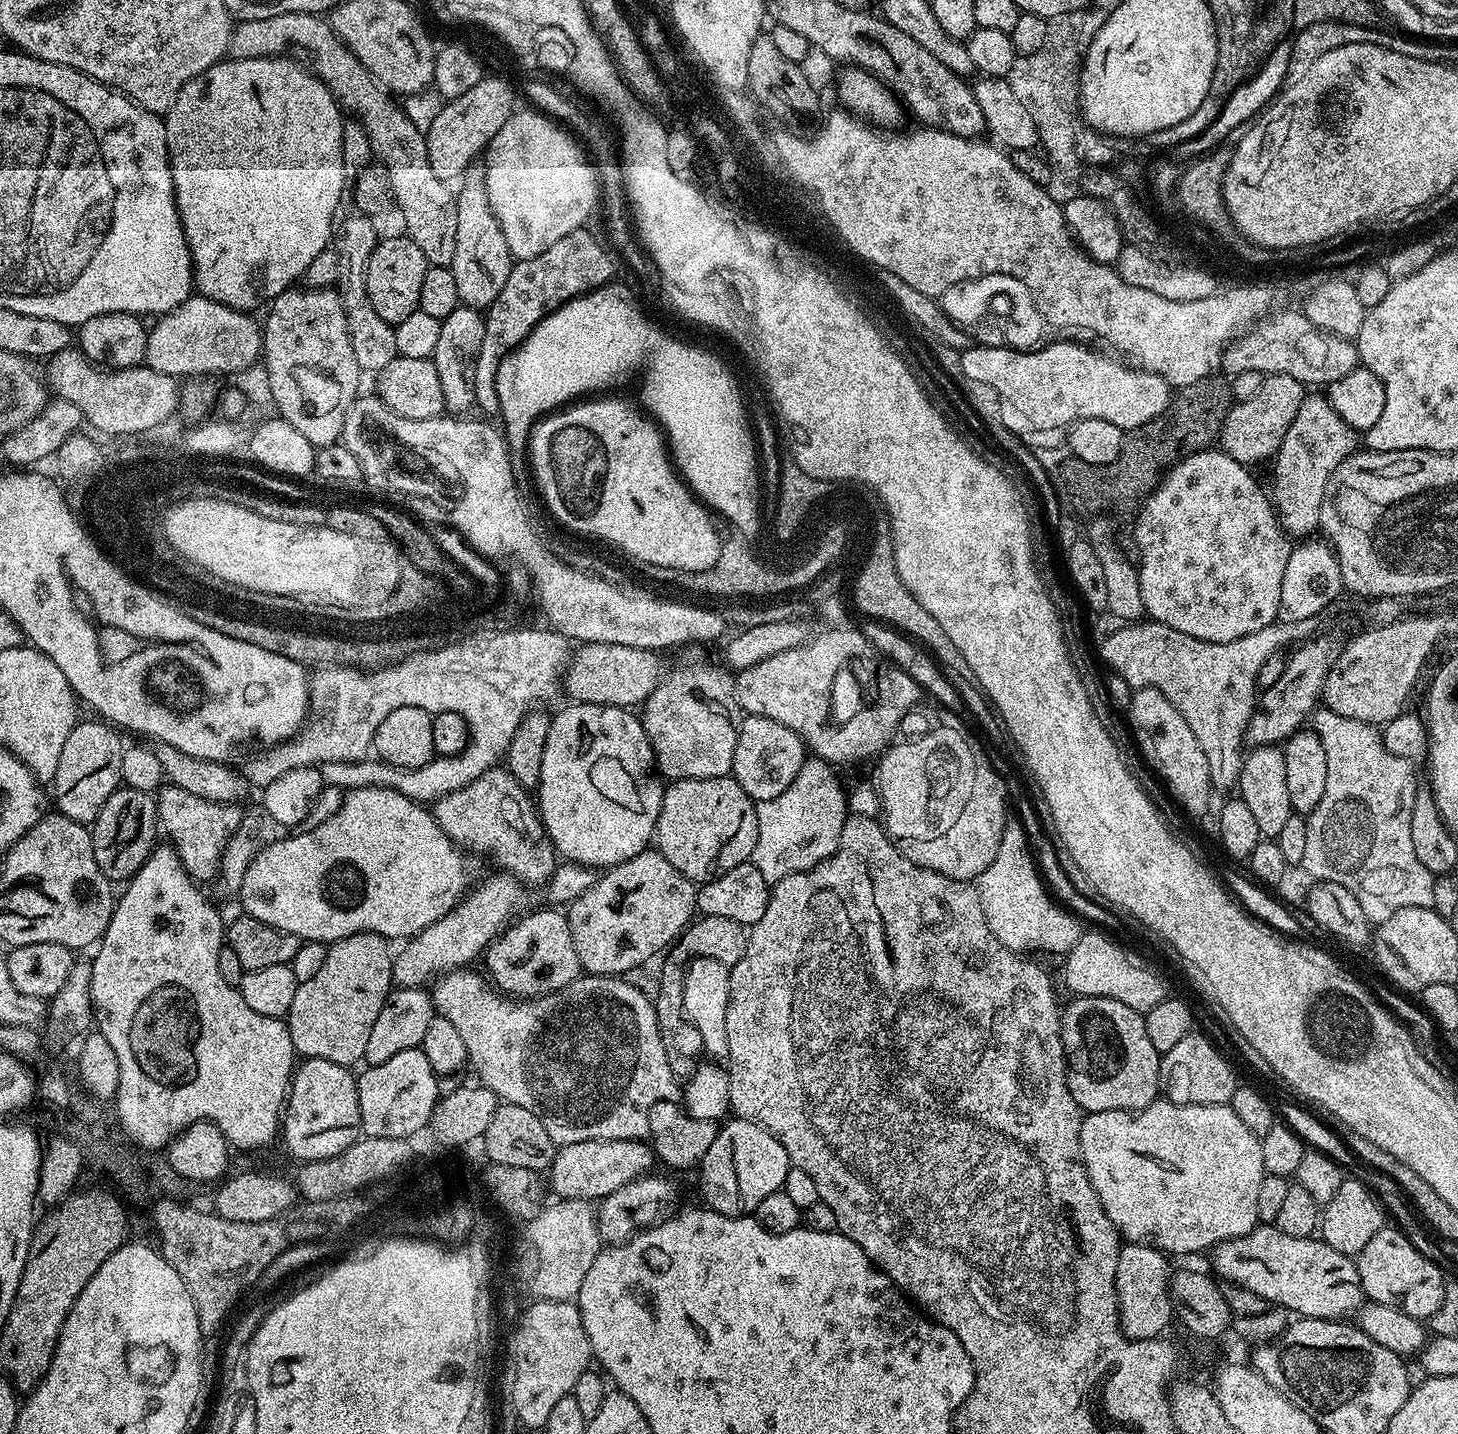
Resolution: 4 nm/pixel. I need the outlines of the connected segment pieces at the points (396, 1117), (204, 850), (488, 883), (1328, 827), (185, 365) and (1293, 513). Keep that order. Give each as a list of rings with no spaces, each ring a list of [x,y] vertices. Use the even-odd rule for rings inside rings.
[[[423,1047],[402,1050],[394,1054],[394,1058],[386,1058],[381,1064],[368,1064],[365,1069],[356,1076],[360,1126],[364,1136],[412,1138],[423,1124],[425,1127],[431,1121],[442,1087]]]
[[[165,783],[155,793],[156,819],[167,843],[178,854],[186,874],[197,882],[215,881],[220,871],[220,855],[230,838],[240,828],[241,807],[237,804],[219,804],[197,798],[187,790]]]
[[[500,870],[495,874],[497,876],[486,877],[480,885],[477,883],[460,903],[442,914],[438,922],[430,922],[426,930],[411,937],[403,945],[405,948],[393,955],[392,982],[395,987],[424,988],[449,972],[467,969],[471,965],[468,963],[474,959],[477,961],[509,924],[529,911],[526,885],[506,871]]]
[[[1321,707],[1311,717],[1310,724],[1322,742],[1322,750],[1326,752],[1326,791],[1322,793],[1322,802],[1318,802],[1318,806],[1314,806],[1314,810],[1309,812],[1306,817],[1308,821],[1308,837],[1306,838],[1306,854],[1302,865],[1303,871],[1308,871],[1313,876],[1311,878],[1313,881],[1329,880],[1330,882],[1338,882],[1342,886],[1346,886],[1346,890],[1350,890],[1350,894],[1354,894],[1354,898],[1358,898],[1366,918],[1373,925],[1381,924],[1383,920],[1390,918],[1390,914],[1394,914],[1399,908],[1409,908],[1410,906],[1430,908],[1434,902],[1434,894],[1432,893],[1434,877],[1430,870],[1426,870],[1426,866],[1422,866],[1422,862],[1418,862],[1418,854],[1414,854],[1414,842],[1410,839],[1410,818],[1414,810],[1418,787],[1416,776],[1412,773],[1412,768],[1414,768],[1413,761],[1386,750],[1381,729],[1377,725],[1367,724],[1354,718],[1342,718],[1342,714],[1334,714],[1325,707]]]
[[[193,294],[182,306],[173,312],[166,313],[155,321],[156,325],[148,328],[148,345],[144,355],[147,367],[158,374],[177,378],[204,378],[200,376],[224,376],[227,372],[244,372],[252,363],[262,356],[262,328],[259,323],[251,320],[247,311],[230,308],[225,304],[214,302],[210,298]]]
[[[1305,395],[1302,406],[1298,406],[1298,414],[1292,416],[1290,426],[1286,430],[1286,438],[1282,438],[1271,461],[1273,464],[1270,496],[1274,501],[1280,526],[1289,537],[1308,538],[1319,529],[1322,502],[1326,498],[1330,474],[1334,474],[1341,462],[1357,451],[1357,448],[1356,429],[1342,422],[1342,418],[1338,418],[1327,395]]]

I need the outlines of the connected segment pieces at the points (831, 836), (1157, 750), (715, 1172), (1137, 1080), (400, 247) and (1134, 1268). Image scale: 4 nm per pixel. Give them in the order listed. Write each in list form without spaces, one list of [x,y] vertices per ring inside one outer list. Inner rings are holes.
[[[805,759],[802,770],[794,774],[794,782],[778,794],[778,798],[757,803],[758,842],[750,861],[758,866],[769,886],[790,874],[808,872],[838,850],[842,826],[850,815],[846,788],[836,777],[837,769],[827,760]]]
[[[1154,687],[1135,689],[1131,693],[1132,701],[1128,704],[1126,724],[1130,729],[1131,739],[1135,747],[1140,747],[1144,760],[1164,779],[1172,796],[1188,812],[1204,813],[1207,802],[1214,791],[1211,782],[1210,768],[1207,766],[1206,755],[1198,746],[1198,739],[1187,725],[1185,718],[1166,698],[1165,694]]]
[[[729,1119],[698,1165],[703,1203],[723,1216],[752,1216],[758,1202],[783,1189],[789,1167],[788,1155],[778,1138],[749,1120]]]
[[[1077,996],[1069,999],[1069,1004],[1063,1005],[1060,1013],[1060,1037],[1064,1043],[1064,1058],[1068,1066],[1068,1085],[1070,1086],[1070,1094],[1074,1098],[1074,1102],[1078,1102],[1078,1106],[1085,1113],[1101,1112],[1102,1110],[1126,1110],[1127,1112],[1140,1112],[1144,1108],[1148,1108],[1162,1092],[1160,1082],[1160,1057],[1162,1055],[1158,1050],[1154,1050],[1154,1046],[1150,1042],[1150,1038],[1146,1035],[1146,1022],[1141,1013],[1130,1010],[1130,1006],[1125,1006],[1122,1002],[1114,1002],[1114,998],[1098,998],[1097,996]]]
[[[408,235],[388,236],[377,243],[376,248],[370,254],[370,260],[366,266],[364,281],[366,282],[366,294],[370,306],[374,306],[374,314],[382,318],[382,322],[390,325],[401,324],[405,318],[410,318],[420,307],[420,295],[422,294],[422,278],[426,278],[426,270],[430,267],[426,254],[414,246],[414,242]]]
[[[1125,1243],[1118,1254],[1116,1267],[1116,1297],[1120,1307],[1120,1327],[1125,1336],[1131,1340],[1155,1340],[1168,1328],[1168,1323],[1173,1323],[1174,1309],[1170,1295],[1170,1263],[1165,1253],[1159,1252],[1145,1244]]]

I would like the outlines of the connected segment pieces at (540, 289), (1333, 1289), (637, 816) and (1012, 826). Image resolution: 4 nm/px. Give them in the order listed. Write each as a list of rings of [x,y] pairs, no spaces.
[[[587,227],[574,230],[566,234],[566,238],[558,238],[558,242],[542,250],[542,254],[516,260],[510,270],[510,278],[506,278],[506,286],[502,286],[502,294],[498,294],[498,298],[494,298],[492,305],[483,313],[482,346],[478,350],[474,366],[474,398],[475,407],[481,408],[485,417],[495,417],[500,411],[496,379],[502,358],[513,352],[551,312],[558,311],[569,300],[605,285],[606,248],[596,241],[594,233],[588,231]]]
[[[1258,1226],[1250,1230],[1250,1234],[1242,1234],[1242,1238],[1224,1240],[1221,1244],[1217,1244],[1211,1249],[1211,1256],[1213,1268],[1211,1271],[1221,1281],[1250,1290],[1272,1304],[1280,1304],[1288,1309],[1289,1313],[1300,1318],[1343,1321],[1359,1312],[1361,1304],[1366,1300],[1355,1259],[1334,1250],[1334,1246],[1319,1238],[1311,1236],[1290,1238],[1290,1234],[1282,1234],[1282,1230],[1278,1230],[1275,1226]]]
[[[572,702],[569,705],[569,708],[562,709],[558,714],[555,713],[549,722],[549,733],[546,736],[546,746],[542,755],[541,778],[538,787],[538,794],[540,794],[540,800],[538,799],[540,820],[544,823],[546,834],[552,839],[552,845],[556,847],[557,853],[565,861],[573,864],[585,864],[587,868],[607,870],[616,864],[621,864],[630,858],[634,858],[634,854],[645,851],[649,847],[656,830],[658,814],[662,806],[662,798],[664,797],[664,788],[654,763],[648,735],[644,729],[641,717],[635,711],[606,706],[605,704]]]
[[[1009,822],[1002,830],[1002,842],[992,865],[978,878],[982,914],[988,928],[998,938],[1003,948],[1017,954],[1036,954],[1032,952],[1060,952],[1066,954],[1078,942],[1082,935],[1081,921],[1072,912],[1061,906],[1050,895],[1044,880],[1038,871],[1037,862],[1028,846],[1027,836],[1019,822]]]

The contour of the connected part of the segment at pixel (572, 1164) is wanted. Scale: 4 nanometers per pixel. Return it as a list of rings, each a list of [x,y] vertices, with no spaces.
[[[591,1140],[565,1144],[546,1170],[546,1184],[551,1191],[553,1188],[557,1192],[555,1195],[559,1199],[599,1202],[631,1180],[649,1175],[653,1171],[652,1162],[653,1149],[644,1140]]]

